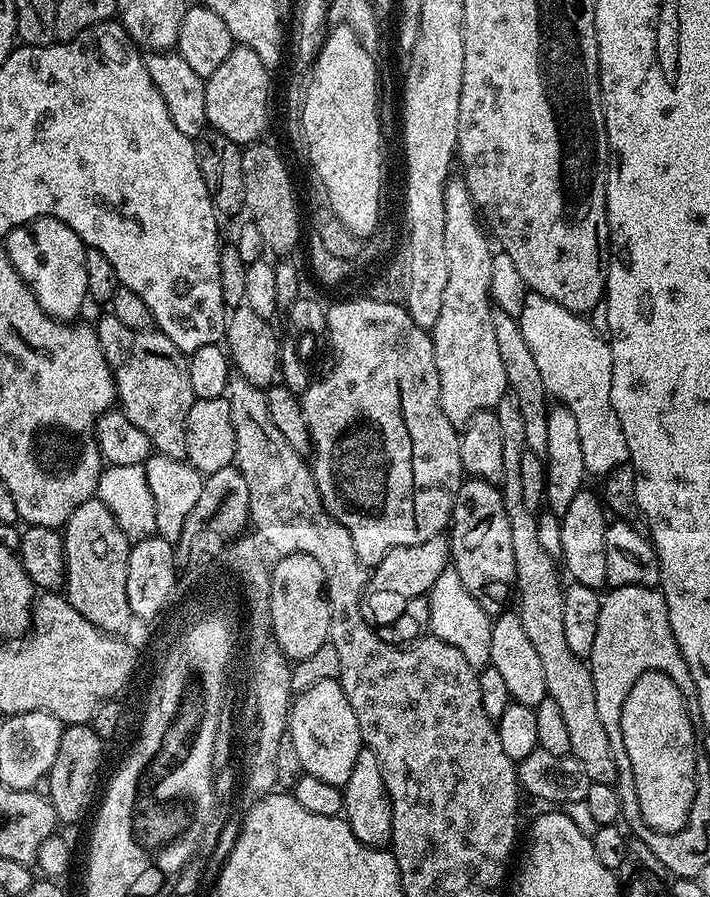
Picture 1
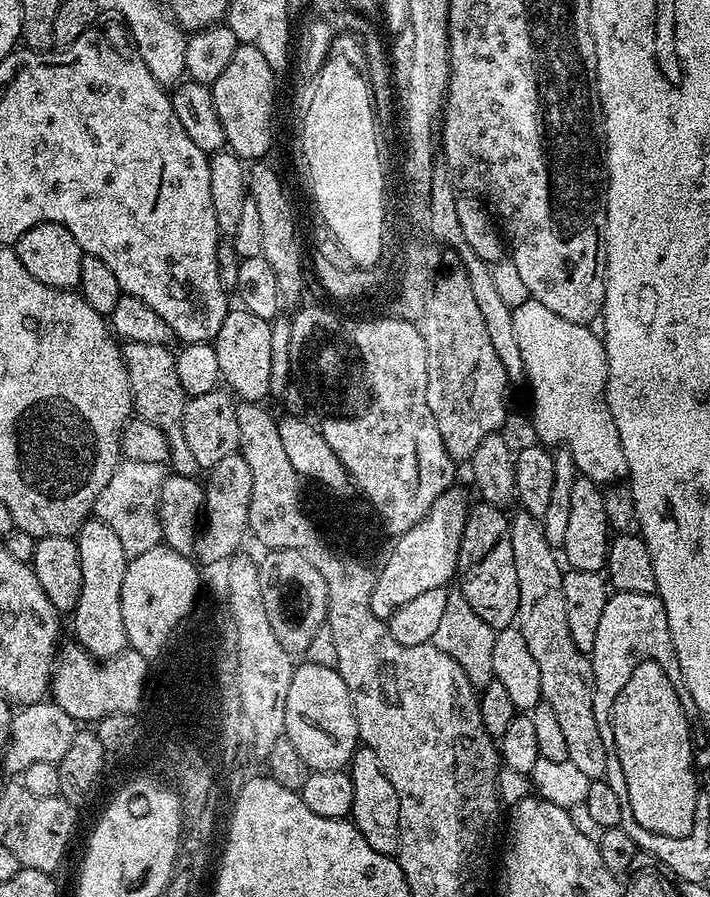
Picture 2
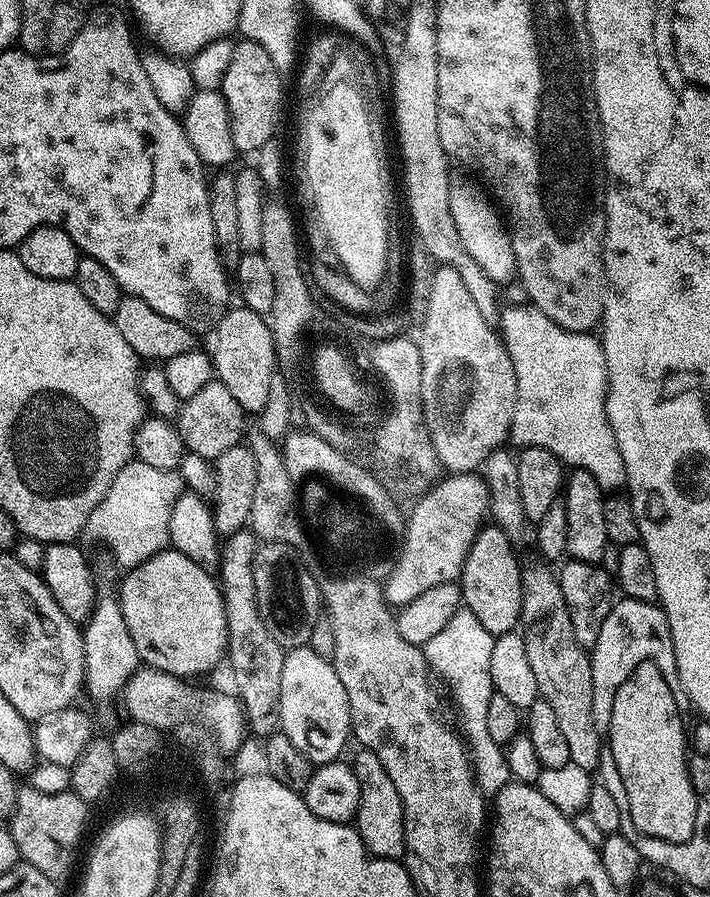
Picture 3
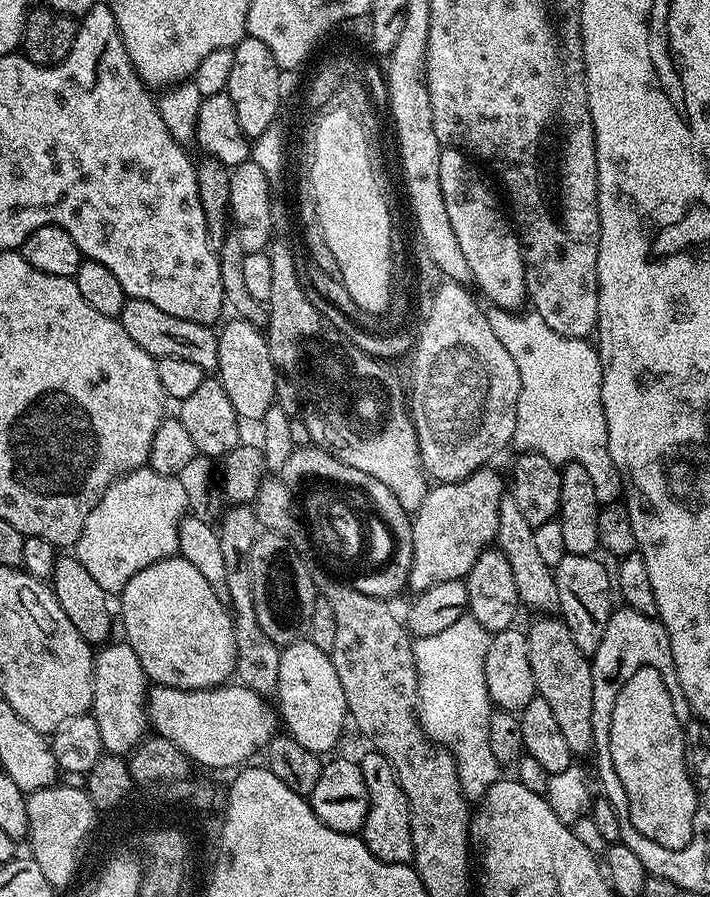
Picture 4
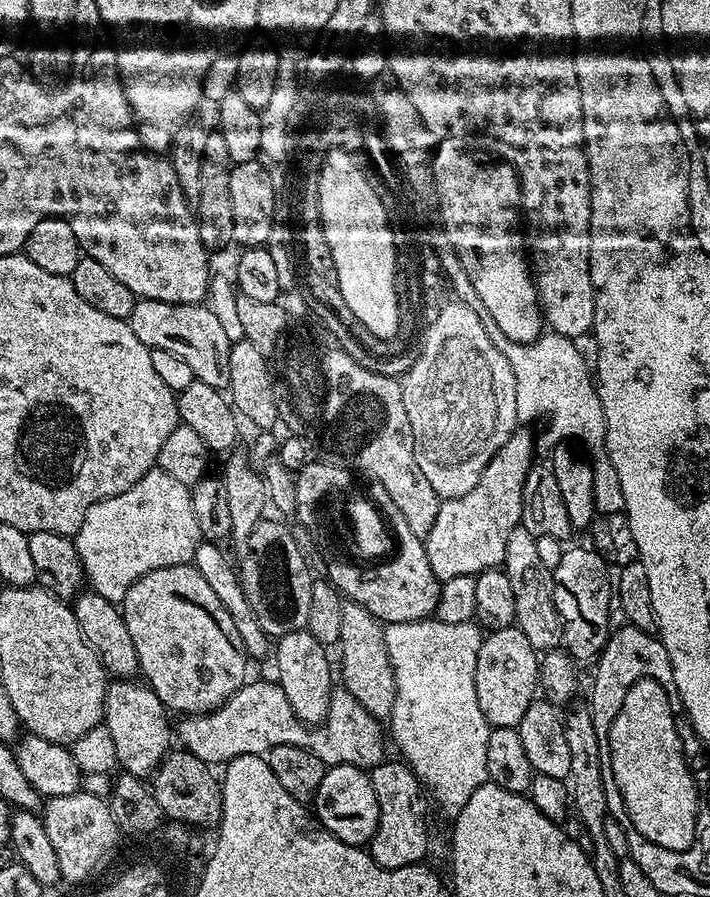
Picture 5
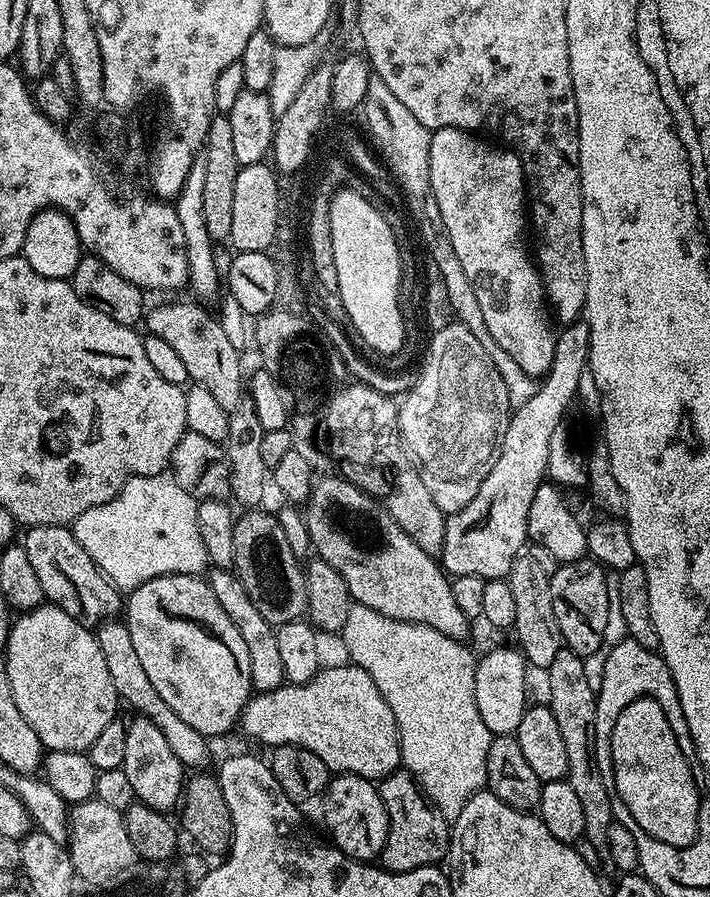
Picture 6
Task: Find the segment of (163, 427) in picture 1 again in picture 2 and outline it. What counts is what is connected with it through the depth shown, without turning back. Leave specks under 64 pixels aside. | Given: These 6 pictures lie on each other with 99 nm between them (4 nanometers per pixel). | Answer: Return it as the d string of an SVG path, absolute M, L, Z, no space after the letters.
M127 342L123 345L122 351L132 391L132 407L135 415L151 424L161 426L172 424L172 429L169 427L166 432L170 446L168 464L171 471L178 476L199 477L202 469L194 459L194 453L191 452L190 446L186 446L186 438L178 427L182 422L186 397L182 390L182 382L178 382L178 370L173 349L171 347L149 346L146 342Z

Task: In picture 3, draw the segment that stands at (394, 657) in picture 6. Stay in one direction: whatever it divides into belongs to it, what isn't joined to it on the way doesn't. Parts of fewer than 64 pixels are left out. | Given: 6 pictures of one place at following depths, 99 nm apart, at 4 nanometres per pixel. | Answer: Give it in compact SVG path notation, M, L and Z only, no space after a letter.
M462 606L435 638L422 645L429 667L439 677L441 675L448 680L460 699L460 708L464 711L462 730L474 759L476 784L488 798L495 798L512 780L505 749L495 744L490 738L490 730L486 730L486 709L490 707L490 698L494 693L490 658L496 639L490 630L486 630L486 626L482 626L482 622L478 622L478 618L474 618L474 614L470 614L468 608Z

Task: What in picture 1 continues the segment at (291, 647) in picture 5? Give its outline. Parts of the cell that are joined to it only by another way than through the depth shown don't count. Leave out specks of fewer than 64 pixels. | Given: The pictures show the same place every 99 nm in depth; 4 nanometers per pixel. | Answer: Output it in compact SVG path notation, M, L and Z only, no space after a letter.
M323 680L314 682L306 691L299 693L293 699L288 713L288 733L293 736L295 749L298 750L299 761L302 762L305 773L314 778L322 778L322 782L330 782L343 786L350 778L350 770L354 770L354 762L362 747L358 718L354 718L354 710L342 690L339 680Z

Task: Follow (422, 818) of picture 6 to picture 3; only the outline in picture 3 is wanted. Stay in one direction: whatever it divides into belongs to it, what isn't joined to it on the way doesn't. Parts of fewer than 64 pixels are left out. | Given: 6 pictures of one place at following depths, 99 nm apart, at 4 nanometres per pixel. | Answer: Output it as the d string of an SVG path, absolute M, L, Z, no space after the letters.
M360 748L357 756L350 760L353 774L358 778L358 810L354 827L362 838L369 857L378 860L400 860L404 854L404 811L398 789L390 782L386 766L378 762L378 754L369 748Z

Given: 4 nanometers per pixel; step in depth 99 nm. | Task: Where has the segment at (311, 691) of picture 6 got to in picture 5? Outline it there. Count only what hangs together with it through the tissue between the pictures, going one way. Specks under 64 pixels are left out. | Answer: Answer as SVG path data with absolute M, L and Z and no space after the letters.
M269 679L270 681L254 680L244 683L215 712L188 714L181 719L184 721L181 722L180 728L178 724L178 740L179 743L180 740L184 743L181 745L183 745L187 752L194 754L209 766L216 766L219 760L227 762L238 758L242 754L258 756L267 754L272 747L293 744L294 746L305 747L306 750L312 751L326 766L349 764L350 766L358 766L365 770L371 770L384 763L386 759L386 753L384 753L384 736L386 740L386 732L385 729L384 732L380 729L381 721L374 714L370 714L370 710L366 706L362 706L362 702L358 702L358 698L354 698L354 694L350 694L344 687L333 687L332 695L330 696L330 706L328 707L324 723L309 726L303 724L294 714L290 702L286 702L286 694L280 689L279 683L273 682L271 679Z

